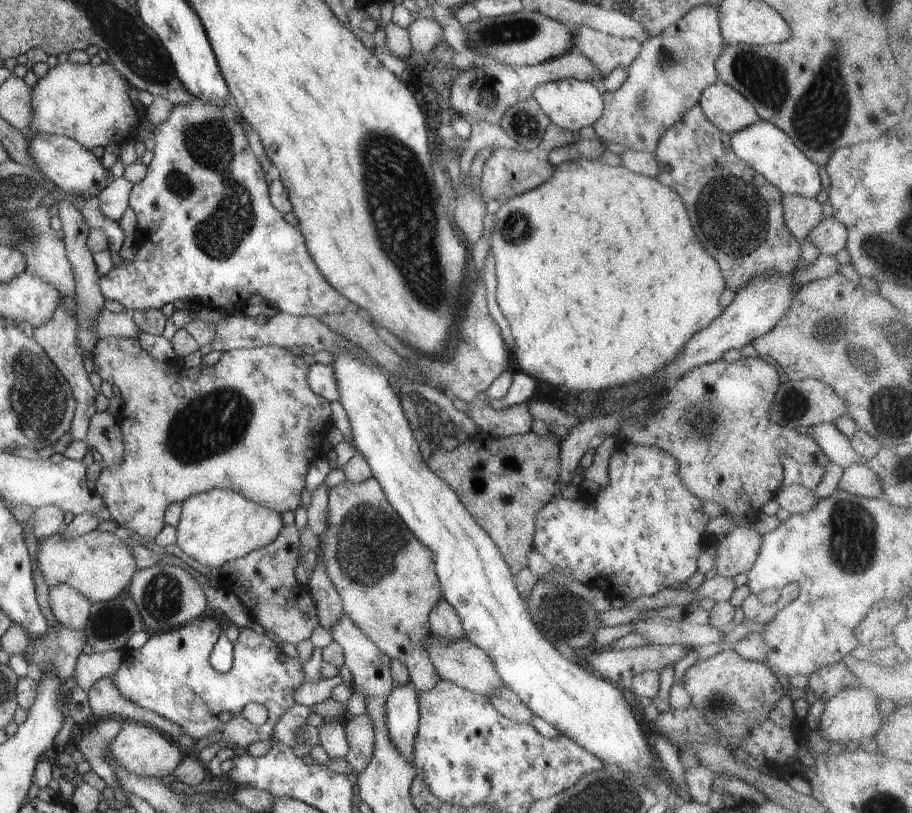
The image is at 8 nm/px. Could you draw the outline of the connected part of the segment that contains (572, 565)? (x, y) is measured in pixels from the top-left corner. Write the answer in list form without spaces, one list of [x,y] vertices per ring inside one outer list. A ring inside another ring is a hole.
[[[641,444],[619,446],[611,452],[607,484],[603,484],[602,489],[594,495],[581,492],[572,500],[563,499],[556,493],[539,508],[532,546],[549,564],[549,569],[565,572],[571,579],[597,588],[609,598],[647,597],[661,589],[674,589],[697,571],[697,556],[709,520],[700,511],[702,504],[685,488],[679,475],[679,464],[670,453]]]

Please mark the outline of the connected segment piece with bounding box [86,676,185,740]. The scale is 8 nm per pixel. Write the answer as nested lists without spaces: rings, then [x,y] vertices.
[[[105,676],[105,678],[97,680],[86,693],[91,714],[98,716],[100,719],[116,718],[122,721],[136,722],[141,720],[155,730],[166,733],[173,740],[179,734],[185,734],[183,728],[179,728],[177,724],[173,724],[161,718],[158,714],[135,706],[129,700],[121,698],[115,684],[111,684],[111,677]]]

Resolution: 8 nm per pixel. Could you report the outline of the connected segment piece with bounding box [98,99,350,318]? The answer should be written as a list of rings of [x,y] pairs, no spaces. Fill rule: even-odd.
[[[195,99],[195,102],[189,104],[189,106],[173,105],[167,120],[157,124],[157,128],[152,128],[151,131],[155,140],[151,160],[146,164],[145,176],[133,185],[128,196],[128,206],[136,216],[136,228],[146,239],[140,246],[136,246],[137,252],[132,260],[123,260],[121,265],[113,266],[107,274],[99,277],[99,290],[105,300],[119,302],[126,311],[130,312],[161,310],[163,304],[172,304],[175,300],[187,300],[187,297],[199,300],[200,307],[224,310],[226,306],[231,304],[234,309],[240,310],[251,294],[259,294],[278,312],[285,312],[296,317],[313,318],[319,318],[319,316],[325,316],[325,314],[341,314],[348,307],[349,300],[341,296],[321,276],[315,262],[311,260],[311,256],[307,252],[305,240],[298,228],[284,221],[283,215],[279,214],[267,200],[268,186],[263,180],[263,170],[255,160],[249,145],[245,142],[243,130],[241,130],[241,126],[239,126],[234,115],[229,113],[226,108],[211,105],[210,103],[204,104],[201,99]]]

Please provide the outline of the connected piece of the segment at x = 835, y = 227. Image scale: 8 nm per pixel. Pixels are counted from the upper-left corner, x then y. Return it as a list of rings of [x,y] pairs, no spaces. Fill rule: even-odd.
[[[832,216],[822,217],[802,240],[813,244],[820,254],[835,255],[846,246],[847,229]]]

